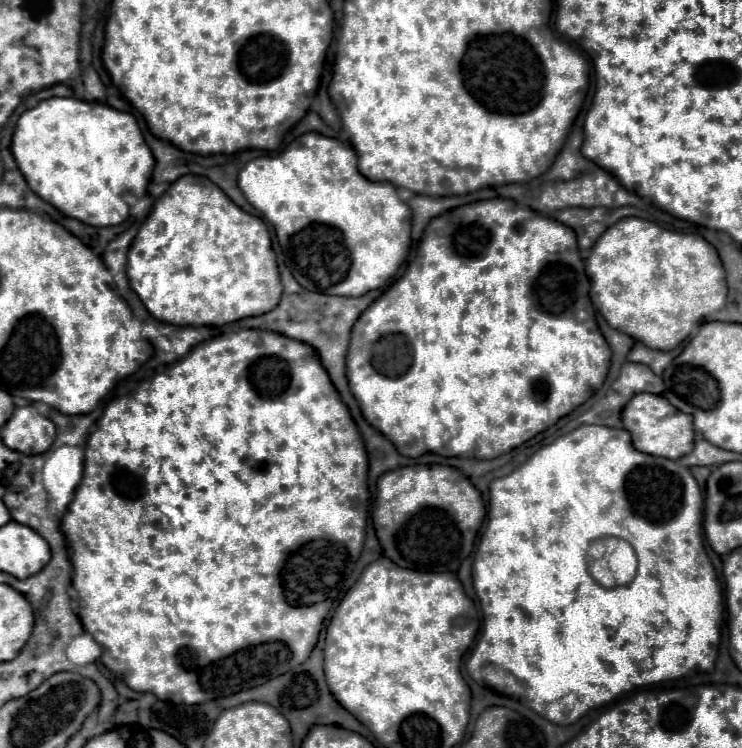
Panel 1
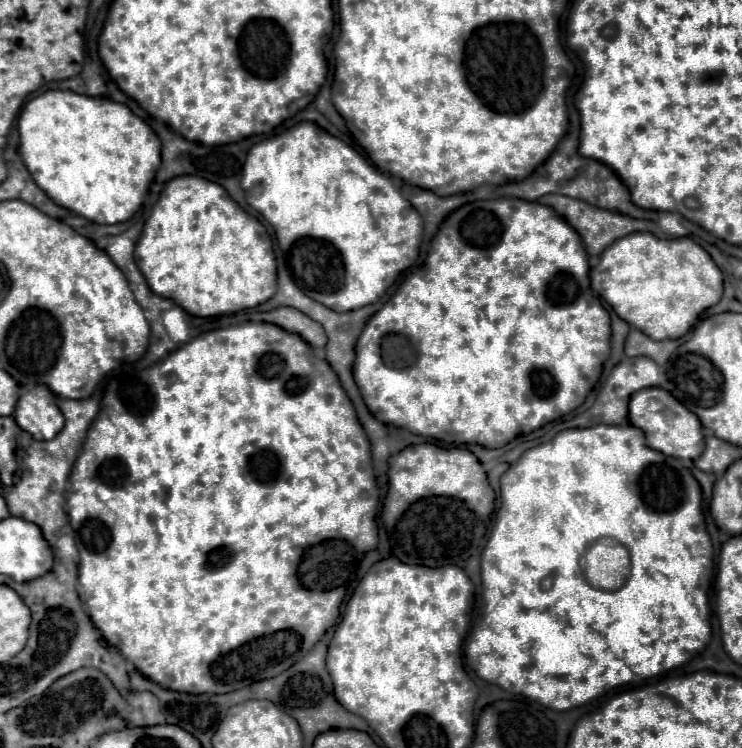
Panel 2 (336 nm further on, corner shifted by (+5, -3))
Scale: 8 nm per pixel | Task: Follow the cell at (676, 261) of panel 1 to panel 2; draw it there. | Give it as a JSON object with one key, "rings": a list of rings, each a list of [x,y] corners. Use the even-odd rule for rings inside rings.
{"rings":[[[630,233],[614,241],[600,255],[598,267],[590,271],[592,289],[618,313],[620,319],[646,331],[652,339],[678,339],[690,331],[698,315],[722,297],[722,271],[712,257],[690,237],[658,239],[652,233]]]}

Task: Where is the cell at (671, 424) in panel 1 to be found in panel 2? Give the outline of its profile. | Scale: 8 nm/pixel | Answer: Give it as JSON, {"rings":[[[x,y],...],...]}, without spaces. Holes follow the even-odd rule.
{"rings":[[[648,387],[636,391],[630,399],[630,423],[646,433],[648,447],[662,451],[664,455],[692,461],[698,459],[698,455],[702,455],[704,435],[700,419],[692,411],[688,411],[682,403],[678,403],[678,399],[674,399],[666,389]]]}

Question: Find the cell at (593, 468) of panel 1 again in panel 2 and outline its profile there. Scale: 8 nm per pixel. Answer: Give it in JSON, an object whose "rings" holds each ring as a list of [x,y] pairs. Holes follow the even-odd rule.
{"rings":[[[596,425],[588,429],[566,429],[560,431],[550,443],[532,447],[522,453],[518,463],[510,467],[500,479],[502,505],[496,515],[496,525],[492,537],[482,553],[481,579],[482,601],[475,603],[475,614],[480,611],[481,619],[472,622],[471,632],[464,645],[466,663],[476,674],[486,681],[496,681],[502,675],[514,685],[520,683],[522,695],[550,707],[556,711],[568,711],[572,707],[584,705],[586,701],[602,695],[608,689],[634,683],[642,677],[643,684],[652,677],[658,677],[670,669],[676,669],[688,663],[696,653],[700,653],[710,641],[710,623],[708,623],[708,593],[712,587],[713,548],[710,535],[706,531],[706,519],[702,513],[702,489],[694,475],[674,457],[668,457],[660,451],[646,447],[644,431],[634,425]],[[598,539],[614,539],[624,543],[630,551],[630,577],[624,581],[624,587],[616,591],[602,591],[592,587],[584,573],[580,571],[580,551],[588,549]]]}

